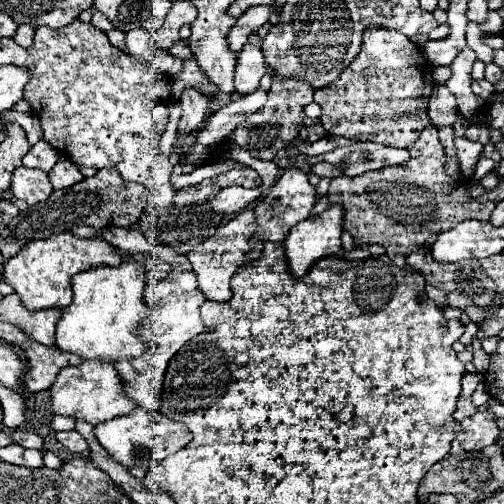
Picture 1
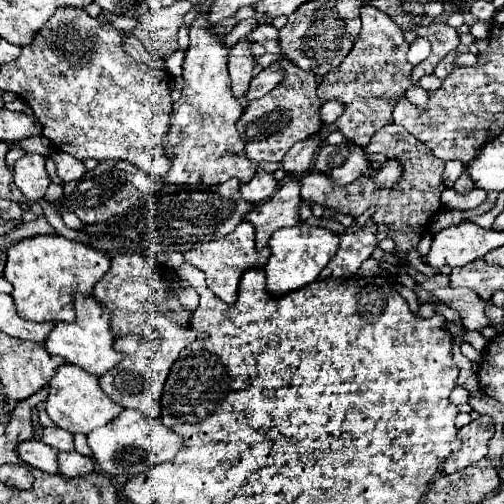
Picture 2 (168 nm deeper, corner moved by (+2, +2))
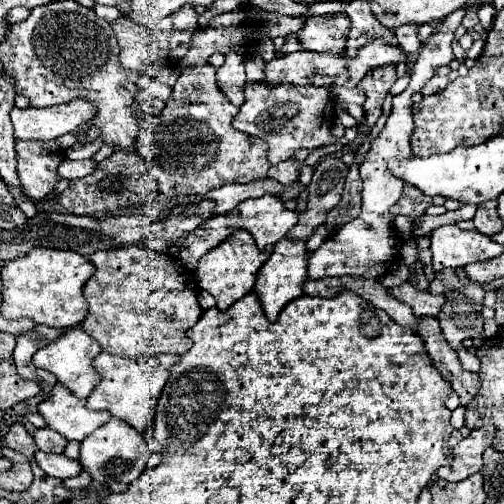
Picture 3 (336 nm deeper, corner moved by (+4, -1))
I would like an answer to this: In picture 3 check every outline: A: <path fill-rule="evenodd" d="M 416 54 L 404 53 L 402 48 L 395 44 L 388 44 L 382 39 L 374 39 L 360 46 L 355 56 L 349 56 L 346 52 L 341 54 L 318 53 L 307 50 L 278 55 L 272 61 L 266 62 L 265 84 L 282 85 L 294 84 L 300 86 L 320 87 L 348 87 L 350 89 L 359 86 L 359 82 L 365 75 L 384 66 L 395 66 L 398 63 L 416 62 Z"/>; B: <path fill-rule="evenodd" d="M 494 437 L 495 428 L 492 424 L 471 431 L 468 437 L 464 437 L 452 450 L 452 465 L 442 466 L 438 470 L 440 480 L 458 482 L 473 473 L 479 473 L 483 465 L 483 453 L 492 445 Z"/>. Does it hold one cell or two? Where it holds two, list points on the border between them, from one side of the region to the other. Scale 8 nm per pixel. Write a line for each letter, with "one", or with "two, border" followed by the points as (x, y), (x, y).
A: one
B: one

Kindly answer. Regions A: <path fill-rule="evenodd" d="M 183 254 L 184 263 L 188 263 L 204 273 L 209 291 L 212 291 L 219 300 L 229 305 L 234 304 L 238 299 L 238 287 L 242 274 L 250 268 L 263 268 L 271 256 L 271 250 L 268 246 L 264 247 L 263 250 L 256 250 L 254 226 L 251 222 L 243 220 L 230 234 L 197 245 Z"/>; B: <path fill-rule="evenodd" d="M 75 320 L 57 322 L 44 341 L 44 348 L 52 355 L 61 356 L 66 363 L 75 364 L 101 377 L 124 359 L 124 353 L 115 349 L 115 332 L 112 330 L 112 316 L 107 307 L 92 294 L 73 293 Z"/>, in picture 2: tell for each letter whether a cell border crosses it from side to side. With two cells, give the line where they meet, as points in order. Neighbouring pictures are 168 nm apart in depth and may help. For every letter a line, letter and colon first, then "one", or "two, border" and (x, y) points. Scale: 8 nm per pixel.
A: one
B: one

